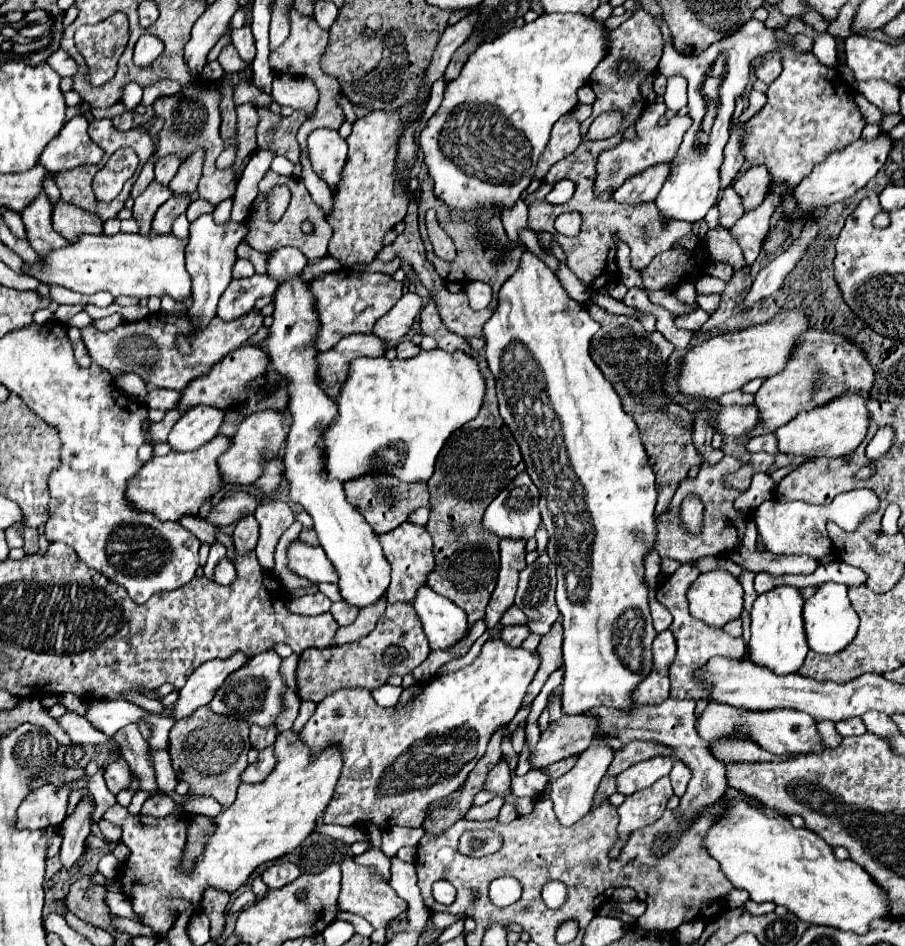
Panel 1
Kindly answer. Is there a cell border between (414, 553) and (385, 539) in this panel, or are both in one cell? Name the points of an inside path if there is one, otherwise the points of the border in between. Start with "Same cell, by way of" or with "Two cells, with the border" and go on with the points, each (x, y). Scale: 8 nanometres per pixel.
Same cell, by way of (401, 545)

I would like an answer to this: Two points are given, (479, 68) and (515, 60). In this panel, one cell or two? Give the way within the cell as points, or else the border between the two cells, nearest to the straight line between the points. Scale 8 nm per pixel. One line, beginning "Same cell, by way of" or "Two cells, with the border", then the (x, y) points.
Same cell, by way of (497, 65)

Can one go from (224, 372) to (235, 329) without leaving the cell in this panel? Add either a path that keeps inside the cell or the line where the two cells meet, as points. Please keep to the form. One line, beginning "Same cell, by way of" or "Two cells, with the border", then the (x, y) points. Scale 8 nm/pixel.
Two cells, with the border (205, 376), (232, 350), (237, 350), (240, 346), (247, 343)

